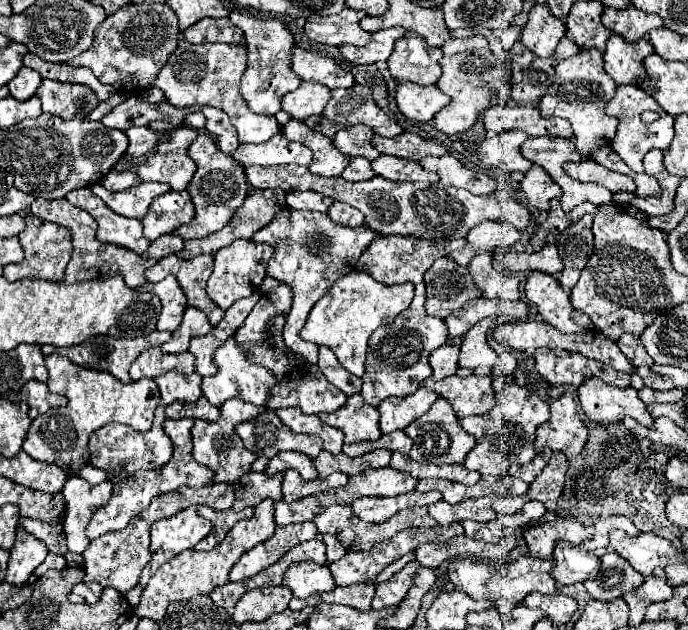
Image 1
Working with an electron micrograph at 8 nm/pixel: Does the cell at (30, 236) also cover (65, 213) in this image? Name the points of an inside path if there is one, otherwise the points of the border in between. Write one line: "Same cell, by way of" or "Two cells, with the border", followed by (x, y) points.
Two cells, with the border (28, 211), (32, 211), (32, 214), (35, 214), (38, 218), (54, 222), (54, 224), (67, 226), (71, 230), (73, 250), (63, 281)

